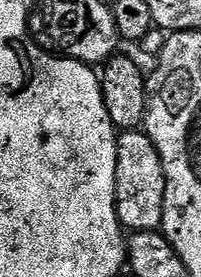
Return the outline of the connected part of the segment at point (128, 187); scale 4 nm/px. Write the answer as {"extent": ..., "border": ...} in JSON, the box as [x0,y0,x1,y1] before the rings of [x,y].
{"extent":[115,131,165,233],"border":[[[125,131],[117,138],[117,174],[115,175],[115,195],[117,196],[117,214],[126,230],[142,233],[148,229],[160,230],[165,210],[165,172],[155,151],[155,143],[144,131]]]}

